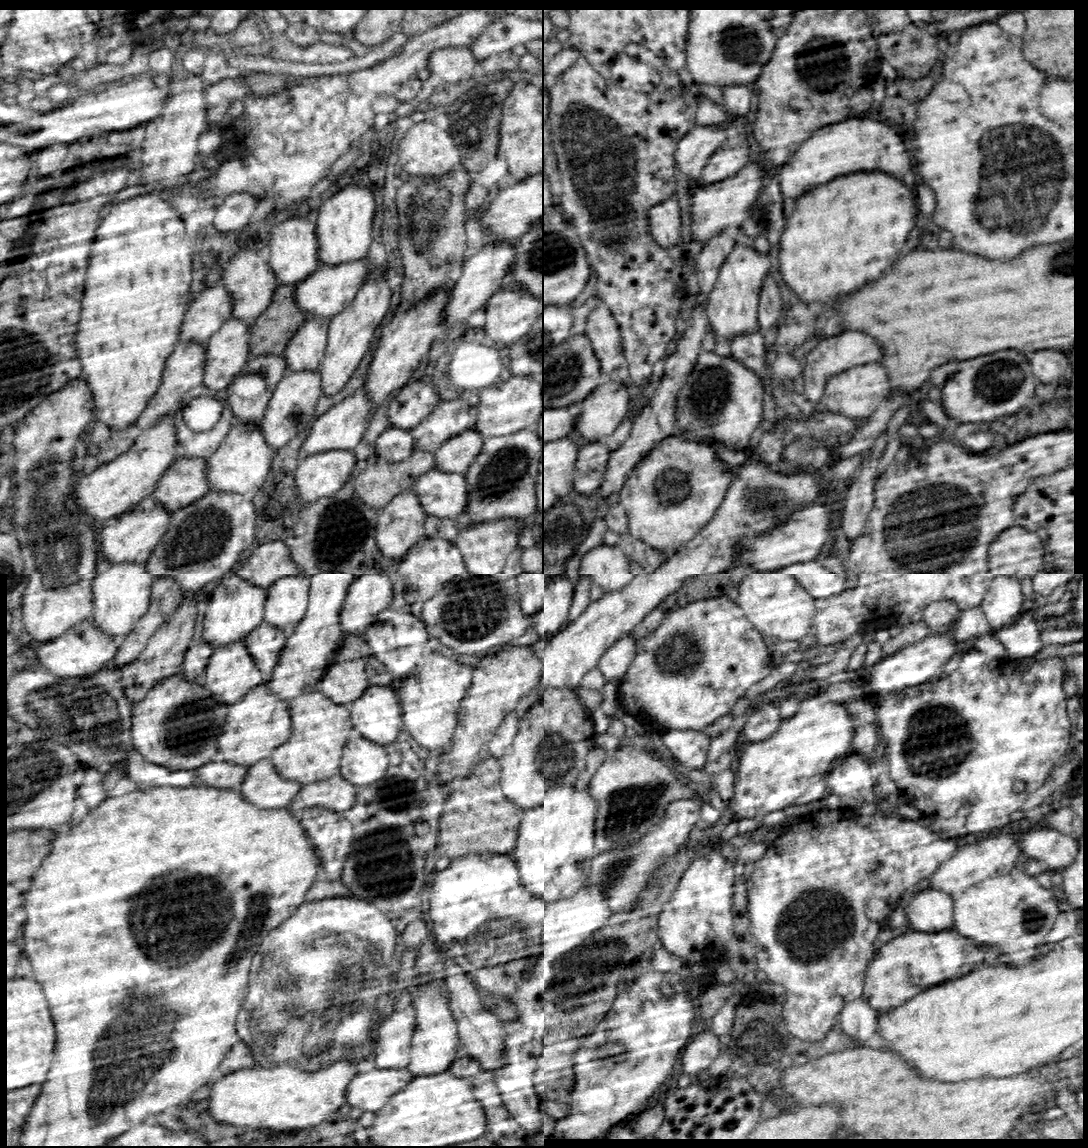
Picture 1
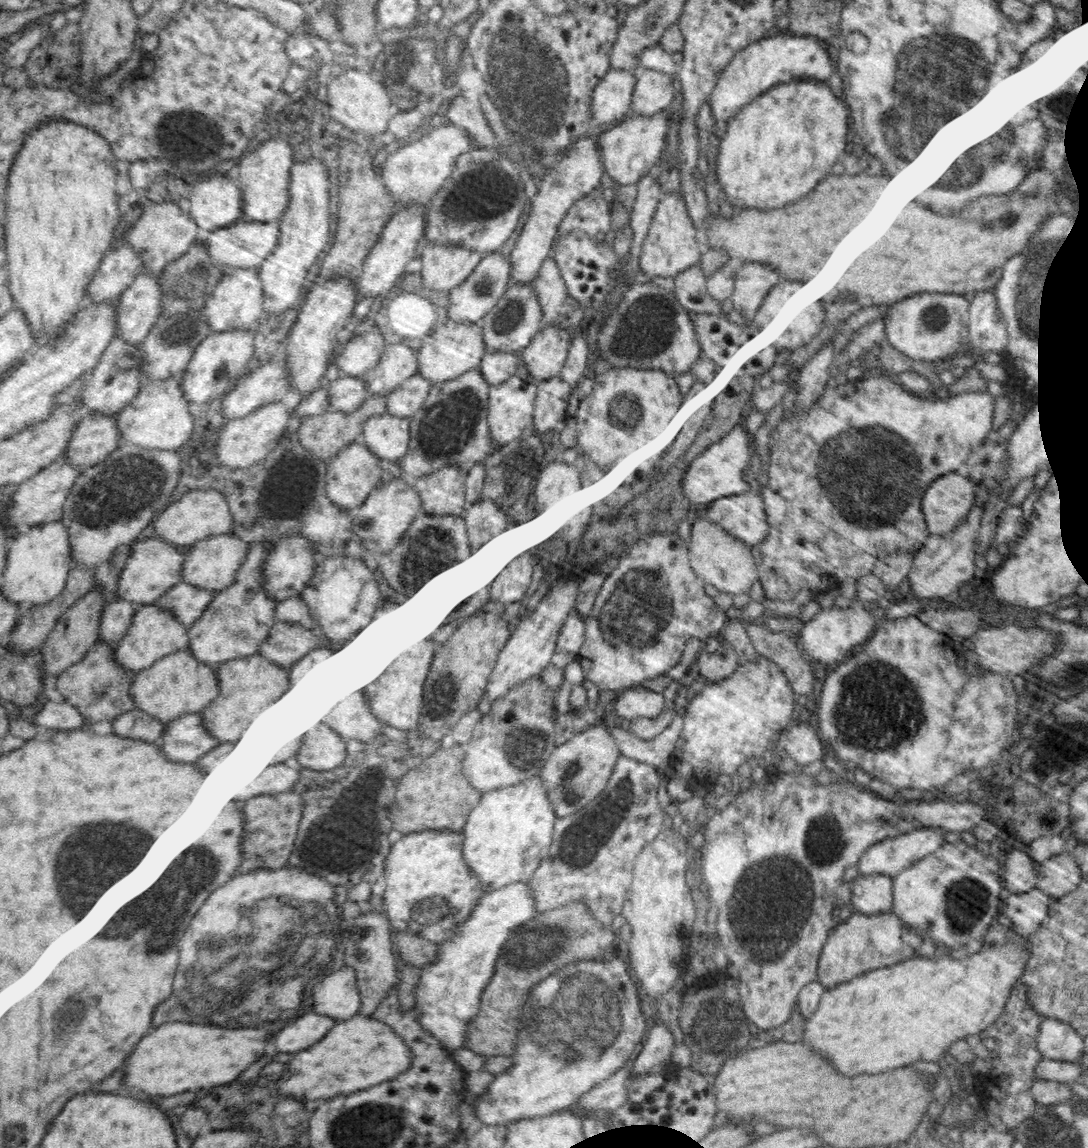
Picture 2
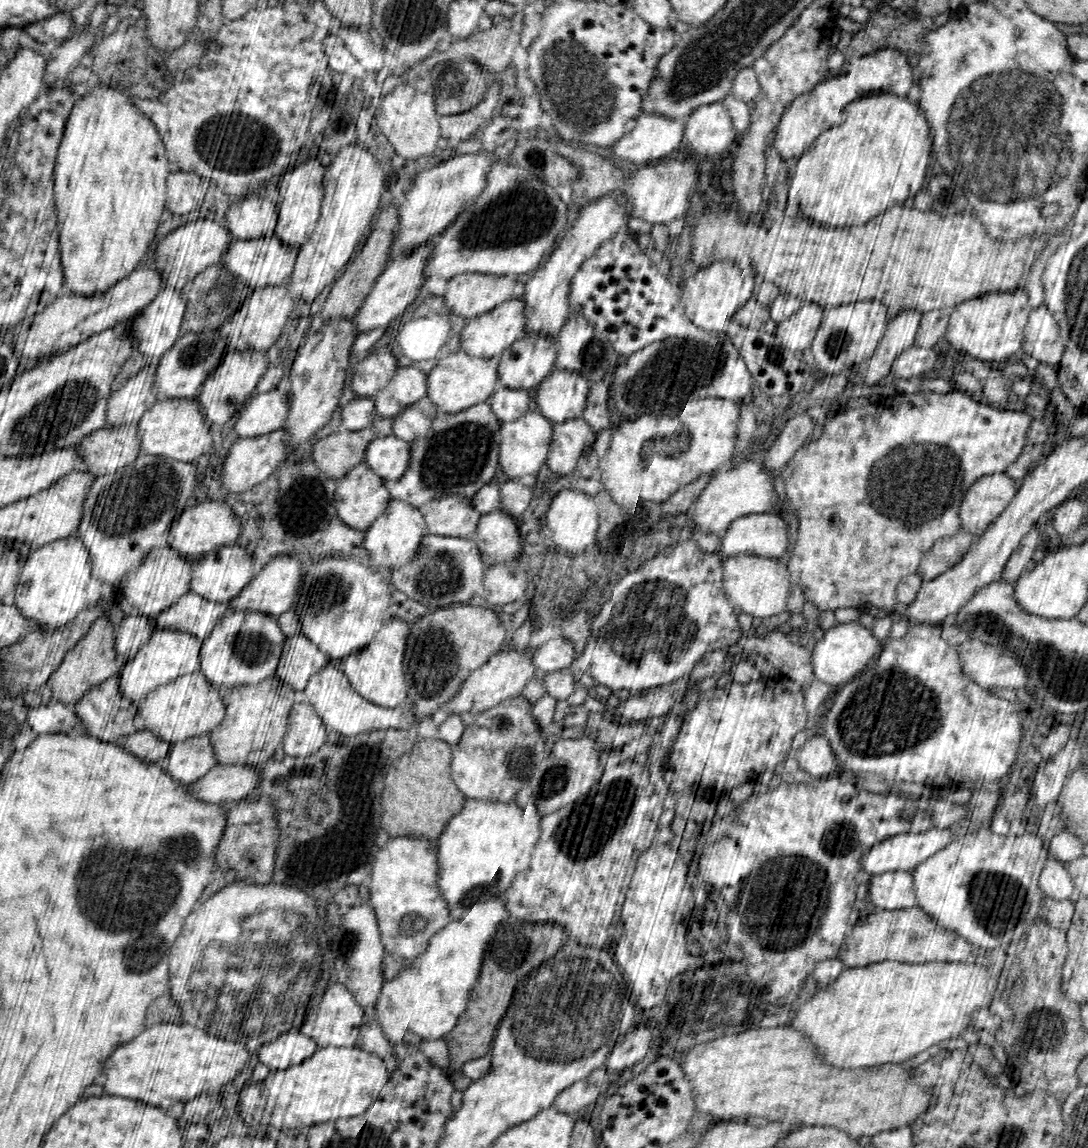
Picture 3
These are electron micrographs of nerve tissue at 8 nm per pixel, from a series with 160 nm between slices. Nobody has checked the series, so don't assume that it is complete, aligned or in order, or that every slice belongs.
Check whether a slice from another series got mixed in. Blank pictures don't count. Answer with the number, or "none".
none

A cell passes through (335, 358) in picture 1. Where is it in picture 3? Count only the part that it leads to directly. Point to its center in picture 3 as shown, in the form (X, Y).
(354, 181)

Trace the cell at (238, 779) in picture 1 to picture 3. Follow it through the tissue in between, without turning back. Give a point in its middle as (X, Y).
(144, 744)

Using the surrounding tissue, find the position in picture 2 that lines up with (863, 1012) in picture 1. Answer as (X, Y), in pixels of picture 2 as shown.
(810, 994)

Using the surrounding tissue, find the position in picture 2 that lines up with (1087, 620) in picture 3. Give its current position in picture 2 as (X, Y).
(1058, 617)

